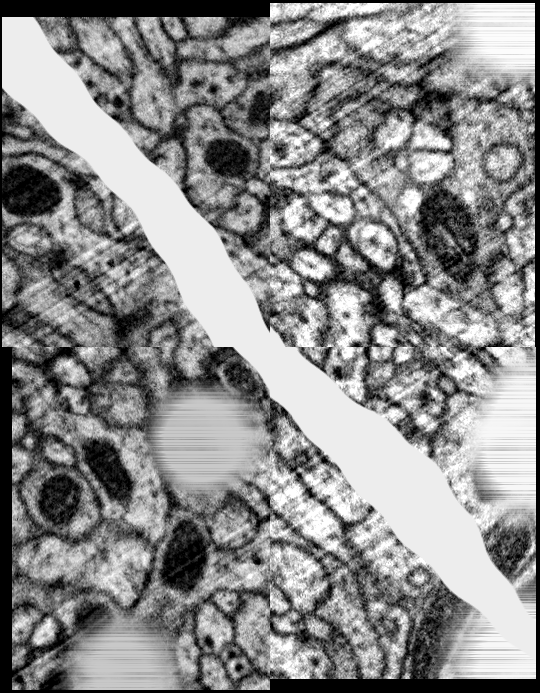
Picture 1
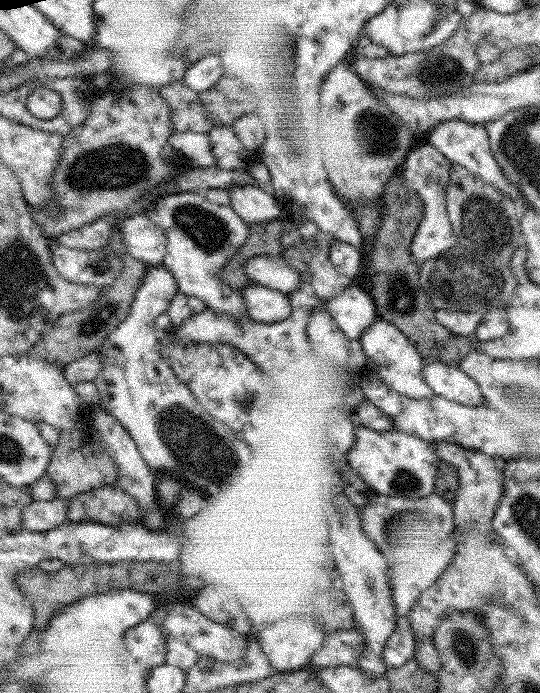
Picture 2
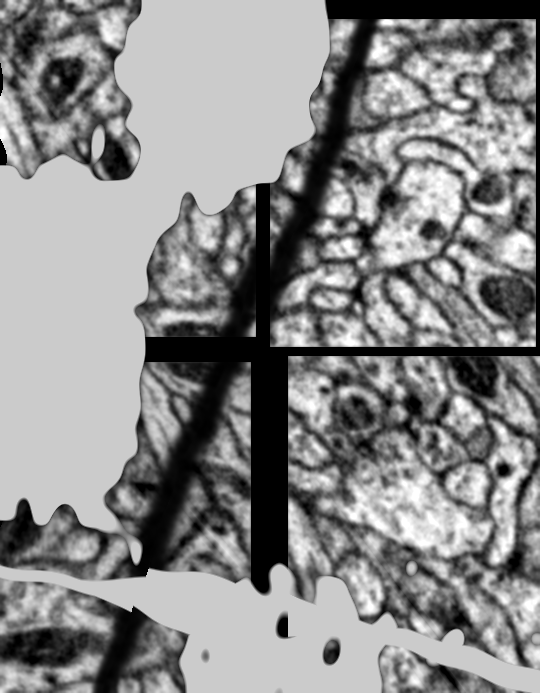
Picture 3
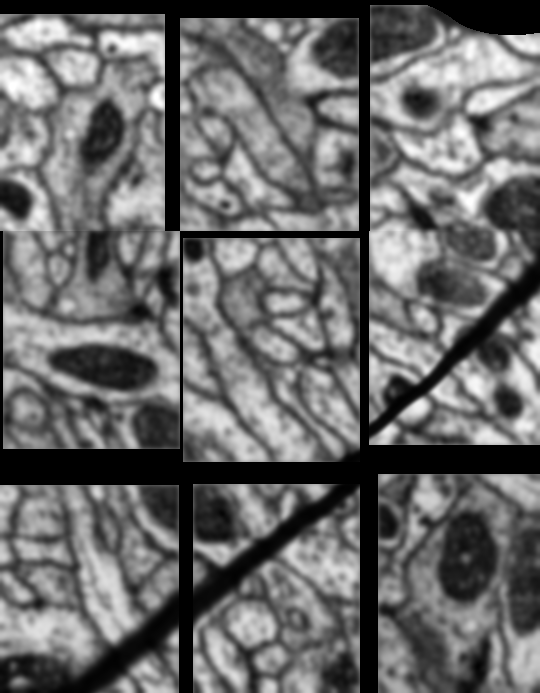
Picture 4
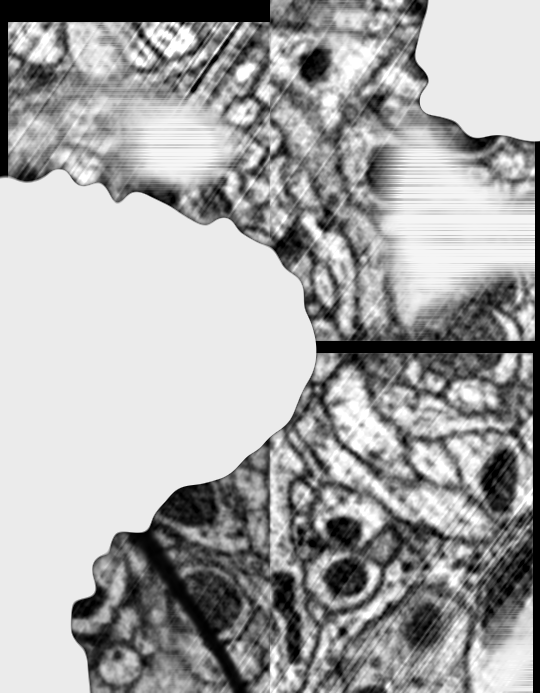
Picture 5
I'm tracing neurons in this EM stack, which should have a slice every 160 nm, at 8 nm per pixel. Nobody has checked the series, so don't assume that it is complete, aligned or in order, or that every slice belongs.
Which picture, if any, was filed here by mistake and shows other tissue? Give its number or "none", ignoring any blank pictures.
none

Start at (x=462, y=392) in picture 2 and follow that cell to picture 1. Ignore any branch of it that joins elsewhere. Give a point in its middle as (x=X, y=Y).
(x=509, y=352)

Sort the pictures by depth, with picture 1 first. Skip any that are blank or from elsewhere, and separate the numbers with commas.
1, 3, 4, 5, 2

